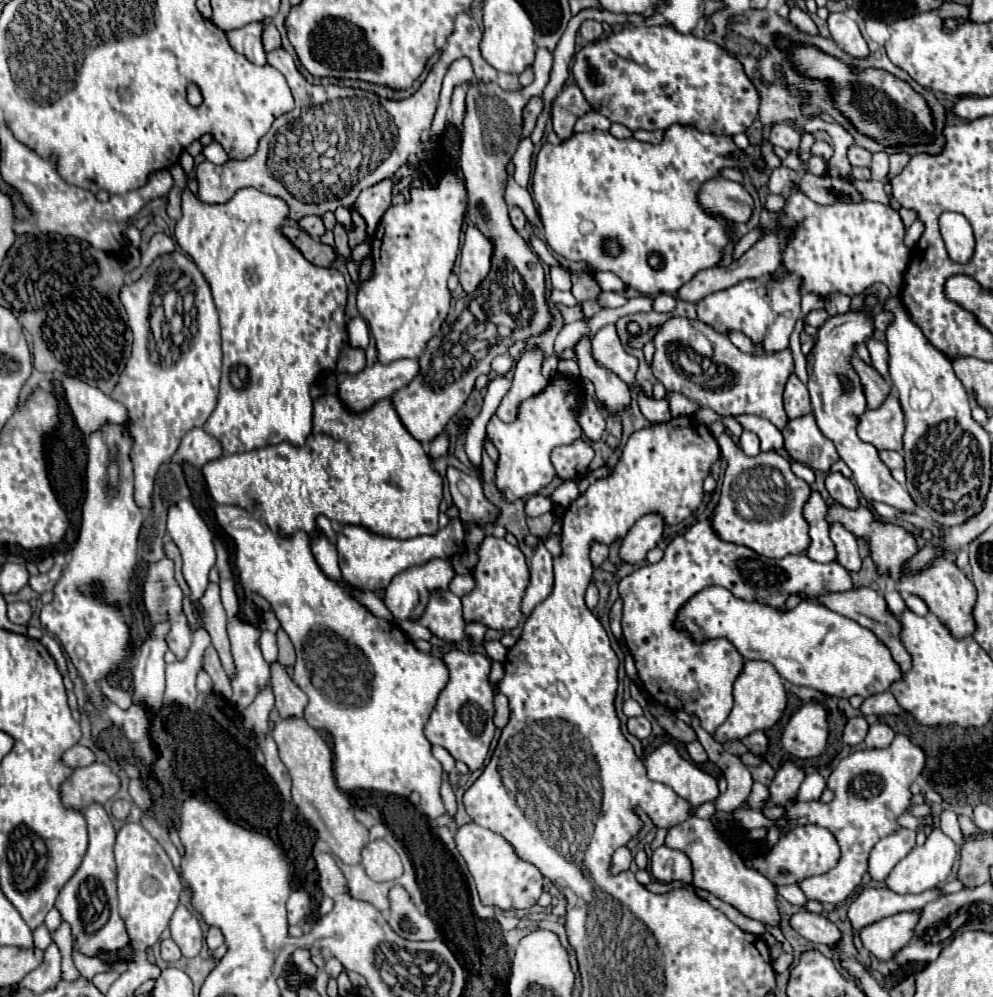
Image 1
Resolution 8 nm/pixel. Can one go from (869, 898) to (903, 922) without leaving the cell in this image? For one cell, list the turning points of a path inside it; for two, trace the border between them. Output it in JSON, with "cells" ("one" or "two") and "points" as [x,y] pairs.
{"cells":"two","points":[[859,934],[863,928],[877,923],[886,917],[891,917],[904,911],[921,910]]}

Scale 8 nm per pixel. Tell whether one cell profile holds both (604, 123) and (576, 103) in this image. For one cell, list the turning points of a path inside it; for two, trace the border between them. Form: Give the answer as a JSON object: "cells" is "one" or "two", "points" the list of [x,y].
{"cells":"two","points":[[574,132],[578,119],[592,109]]}

